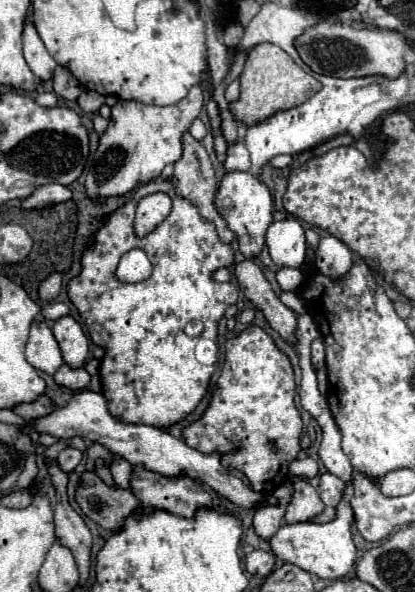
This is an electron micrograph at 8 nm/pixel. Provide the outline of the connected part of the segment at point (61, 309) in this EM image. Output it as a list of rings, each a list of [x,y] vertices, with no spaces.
[[[50,303],[50,305],[44,305],[44,309],[42,309],[44,319],[52,319],[52,321],[66,317],[68,313],[70,313],[70,309],[66,303]]]

